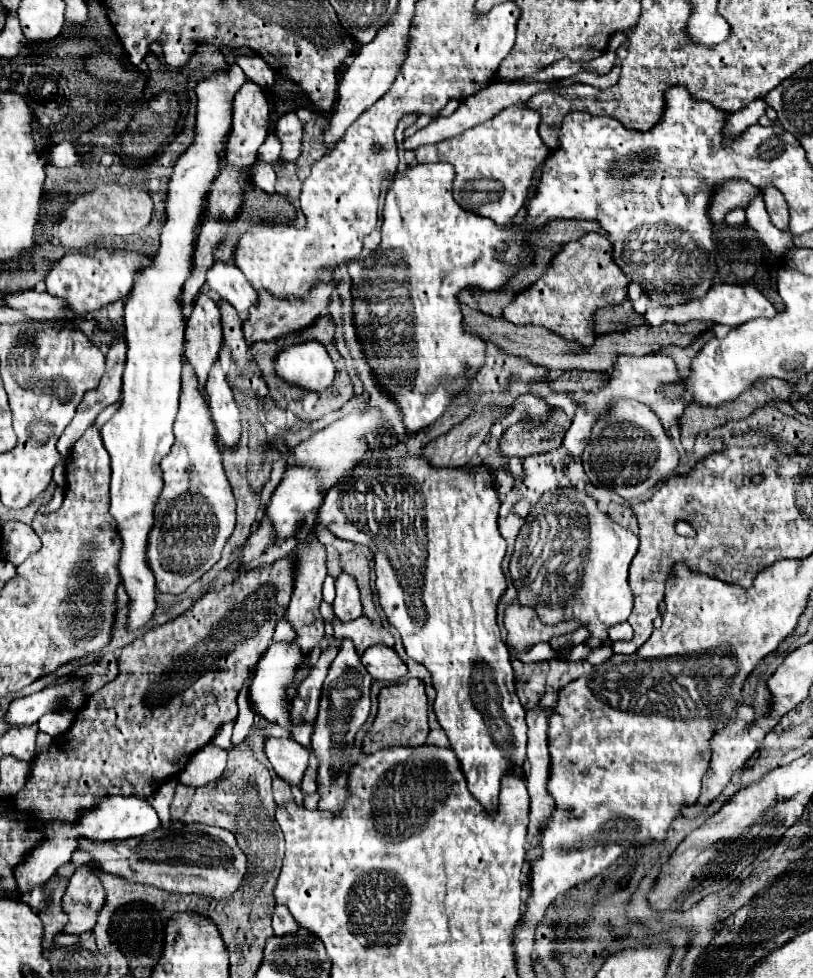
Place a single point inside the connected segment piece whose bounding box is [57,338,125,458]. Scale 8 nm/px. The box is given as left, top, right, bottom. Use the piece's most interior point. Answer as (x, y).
(95, 401)

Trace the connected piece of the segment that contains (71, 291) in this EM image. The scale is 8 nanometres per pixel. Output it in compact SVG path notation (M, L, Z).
M101 248L87 252L70 252L49 270L45 284L49 294L65 298L77 314L87 314L129 296L129 292L133 290L133 276L140 268L151 263L151 258L145 255L122 249L113 251Z

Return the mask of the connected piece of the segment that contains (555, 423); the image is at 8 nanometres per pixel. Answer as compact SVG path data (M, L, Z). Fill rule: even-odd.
M559 408L549 418L549 424L545 424L545 428L537 428L537 432L521 432L517 424L509 426L499 440L499 448L505 456L521 456L521 458L539 452L549 452L561 446L569 424L571 418Z

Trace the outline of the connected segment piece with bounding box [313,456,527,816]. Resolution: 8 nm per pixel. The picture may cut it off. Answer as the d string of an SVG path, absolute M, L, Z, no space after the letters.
M419 456L401 458L397 470L389 470L389 462L363 466L365 474L357 472L351 484L341 488L341 492L333 490L333 496L325 498L313 532L325 528L373 552L379 604L391 626L399 630L407 656L431 672L437 690L433 704L437 720L459 758L469 792L483 804L489 816L495 816L501 780L507 774L525 776L527 722L525 708L515 694L509 646L501 640L497 626L497 604L507 588L501 570L507 542L497 530L499 500L491 476L485 468L479 468L475 474L471 470L435 470Z

